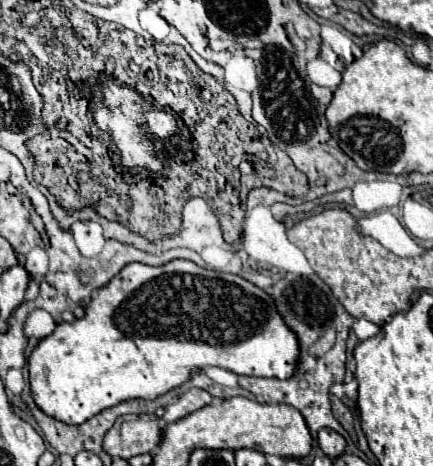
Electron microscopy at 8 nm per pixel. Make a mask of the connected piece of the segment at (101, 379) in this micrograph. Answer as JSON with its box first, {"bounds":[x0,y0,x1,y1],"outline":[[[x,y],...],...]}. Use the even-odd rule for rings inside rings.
{"bounds":[30,259,300,425],"outline":[[[172,259],[164,265],[158,267],[150,267],[150,265],[142,265],[142,263],[130,263],[126,265],[116,277],[112,277],[108,281],[108,285],[104,285],[102,289],[94,291],[94,297],[90,299],[90,303],[86,303],[84,307],[84,315],[76,317],[72,323],[58,323],[54,333],[50,333],[48,337],[44,337],[34,351],[30,353],[30,393],[34,403],[38,405],[38,409],[42,409],[46,415],[66,423],[66,425],[80,425],[84,421],[88,421],[90,417],[98,415],[100,411],[114,407],[122,401],[132,401],[132,399],[144,399],[144,401],[152,401],[158,395],[168,393],[170,389],[180,387],[182,383],[186,383],[190,379],[190,375],[194,371],[200,371],[204,367],[222,367],[222,369],[230,369],[238,375],[254,375],[254,377],[276,377],[276,379],[286,379],[294,375],[294,369],[298,365],[298,357],[300,357],[300,345],[298,345],[298,337],[296,333],[286,325],[284,317],[278,313],[276,309],[276,301],[274,297],[270,297],[264,289],[260,289],[258,285],[246,281],[240,275],[232,275],[232,273],[218,273],[212,269],[204,269],[198,267],[196,263],[188,261],[188,259]]]}

